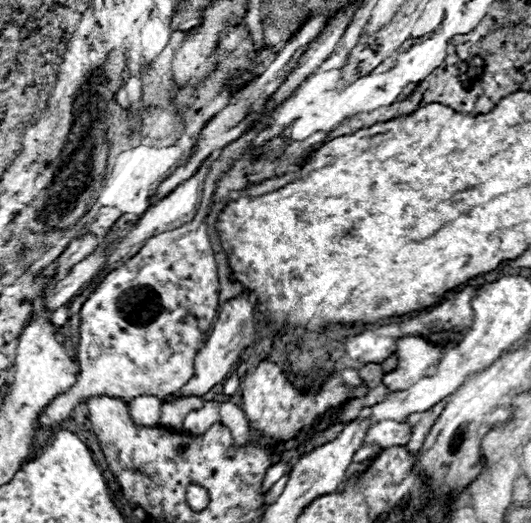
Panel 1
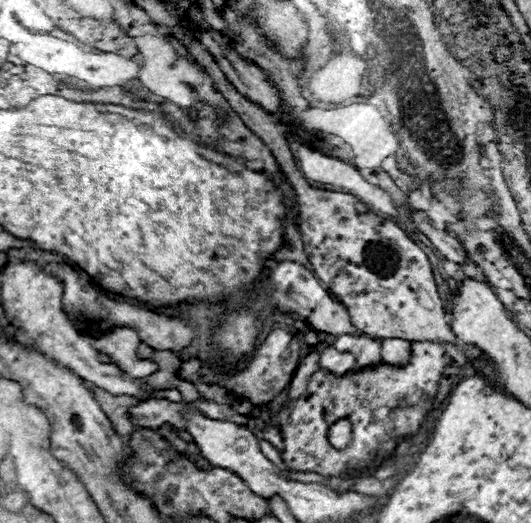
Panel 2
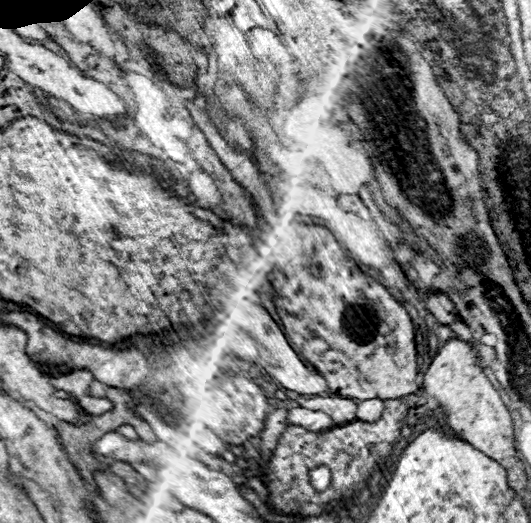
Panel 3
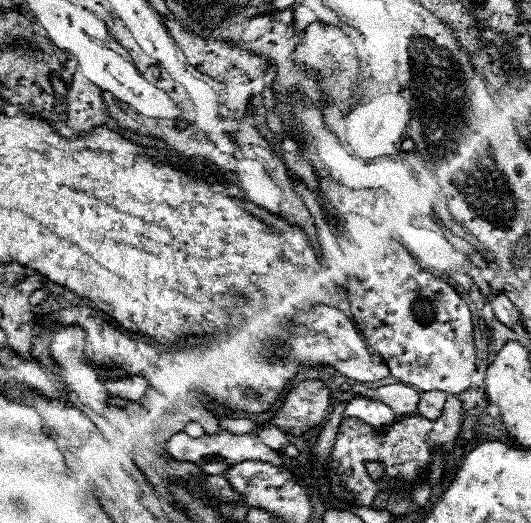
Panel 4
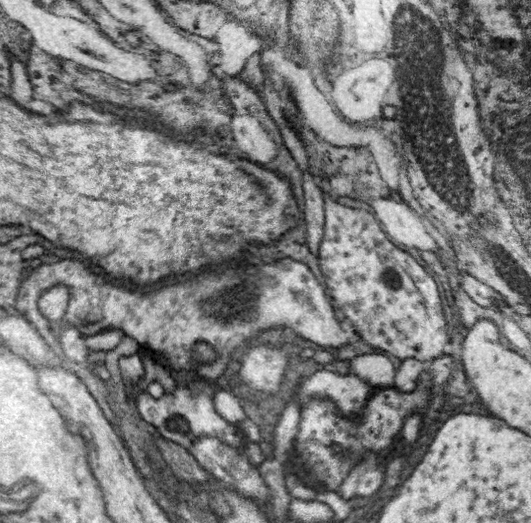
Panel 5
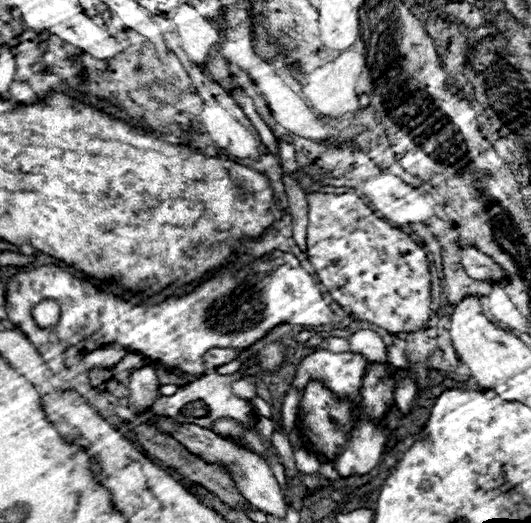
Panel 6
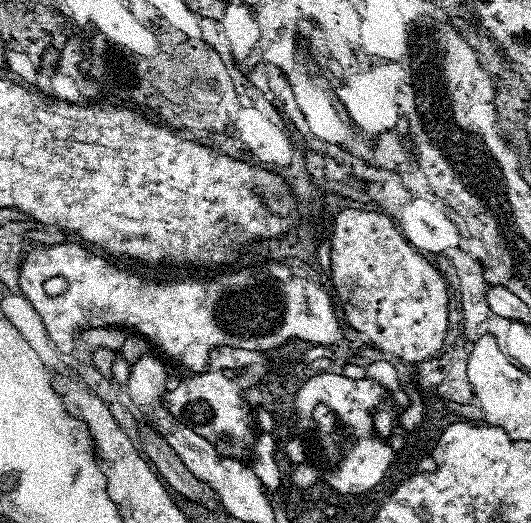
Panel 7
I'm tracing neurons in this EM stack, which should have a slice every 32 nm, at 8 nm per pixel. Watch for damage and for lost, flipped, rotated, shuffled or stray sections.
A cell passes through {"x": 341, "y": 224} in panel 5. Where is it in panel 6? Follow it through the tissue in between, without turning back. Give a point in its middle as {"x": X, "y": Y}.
{"x": 376, "y": 270}

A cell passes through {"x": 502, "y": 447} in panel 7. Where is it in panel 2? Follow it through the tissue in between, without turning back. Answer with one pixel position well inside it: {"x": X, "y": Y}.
{"x": 493, "y": 466}

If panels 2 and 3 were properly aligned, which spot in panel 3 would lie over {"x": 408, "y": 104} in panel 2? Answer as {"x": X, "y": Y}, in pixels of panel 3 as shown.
{"x": 390, "y": 134}

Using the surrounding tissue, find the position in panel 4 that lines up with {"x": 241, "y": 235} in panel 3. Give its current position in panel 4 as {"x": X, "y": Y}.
{"x": 300, "y": 235}

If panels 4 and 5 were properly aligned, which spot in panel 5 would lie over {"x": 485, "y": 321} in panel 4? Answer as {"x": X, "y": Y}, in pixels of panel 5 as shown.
{"x": 453, "y": 295}

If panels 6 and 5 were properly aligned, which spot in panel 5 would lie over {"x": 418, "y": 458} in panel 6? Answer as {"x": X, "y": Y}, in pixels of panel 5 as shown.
{"x": 418, "y": 483}

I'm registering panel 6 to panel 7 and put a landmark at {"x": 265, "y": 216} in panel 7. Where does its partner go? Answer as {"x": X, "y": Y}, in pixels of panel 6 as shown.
{"x": 243, "y": 210}

